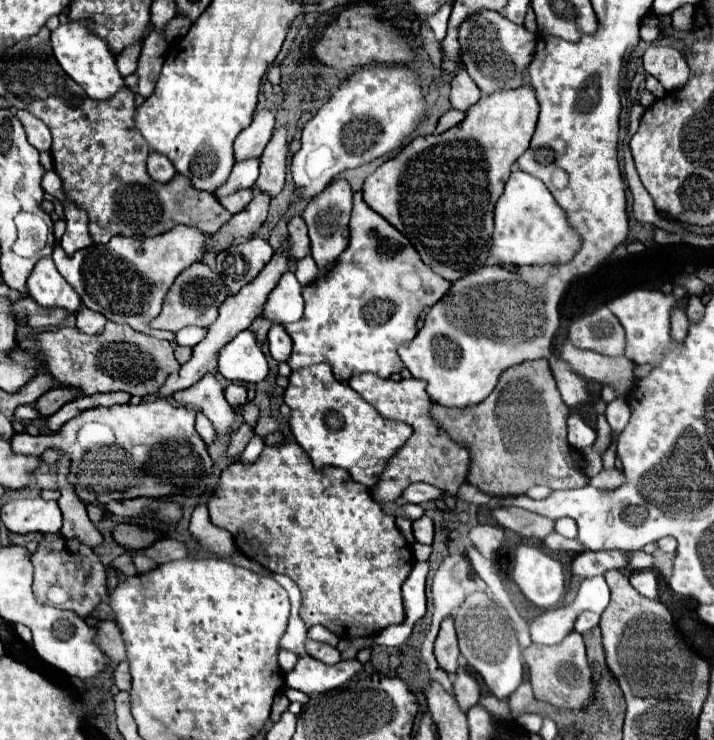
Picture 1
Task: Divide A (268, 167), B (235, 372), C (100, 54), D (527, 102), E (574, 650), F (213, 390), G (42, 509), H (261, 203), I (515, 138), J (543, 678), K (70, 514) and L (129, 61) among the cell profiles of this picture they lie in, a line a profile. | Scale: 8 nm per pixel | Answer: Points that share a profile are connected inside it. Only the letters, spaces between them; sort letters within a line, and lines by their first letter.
A
B
C
D I
E J
F
G
H
K
L

